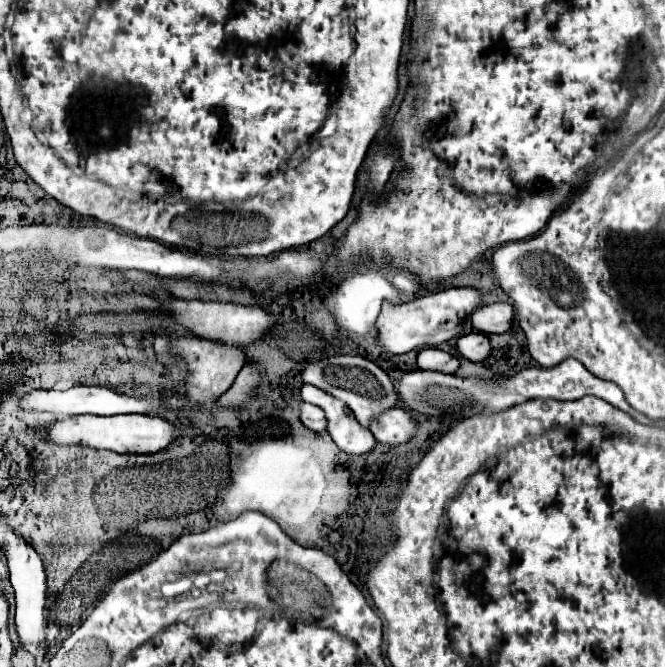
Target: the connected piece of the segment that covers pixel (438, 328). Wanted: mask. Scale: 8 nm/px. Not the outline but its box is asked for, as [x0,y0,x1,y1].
[376,288,480,354]

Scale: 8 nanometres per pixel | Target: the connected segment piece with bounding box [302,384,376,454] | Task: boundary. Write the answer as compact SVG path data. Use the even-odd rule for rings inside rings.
M310 384L302 386L302 400L314 406L320 406L324 410L326 420L328 420L326 430L340 450L348 454L366 454L374 448L376 444L374 436L370 434L368 428L358 424L352 410L344 402L332 398L330 394Z

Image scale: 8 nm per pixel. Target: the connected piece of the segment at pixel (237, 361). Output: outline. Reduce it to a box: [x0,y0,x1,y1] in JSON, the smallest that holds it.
[174,338,246,404]

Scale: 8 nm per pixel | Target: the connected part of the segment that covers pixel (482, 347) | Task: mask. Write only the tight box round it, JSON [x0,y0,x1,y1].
[456,334,492,362]

